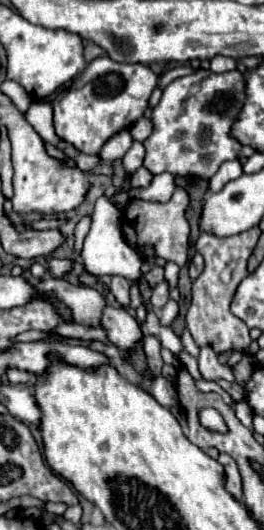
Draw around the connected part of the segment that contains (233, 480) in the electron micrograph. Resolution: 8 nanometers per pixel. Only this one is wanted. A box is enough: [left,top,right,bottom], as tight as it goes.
[217,453,243,499]

